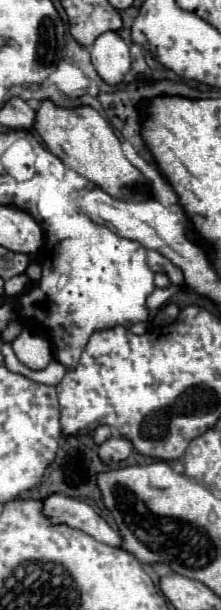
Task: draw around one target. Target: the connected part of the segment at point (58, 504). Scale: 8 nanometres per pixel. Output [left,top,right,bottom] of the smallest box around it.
[43,493,121,547]

